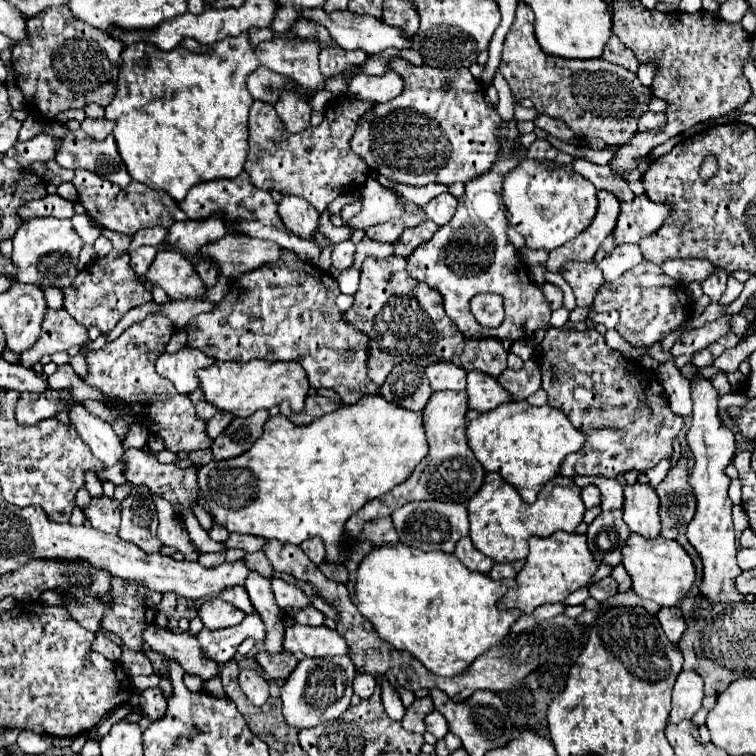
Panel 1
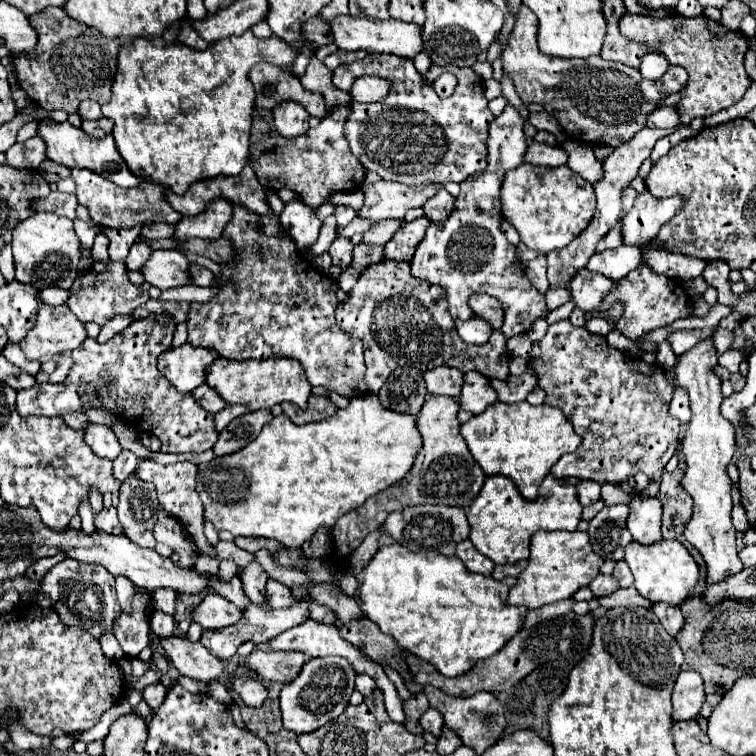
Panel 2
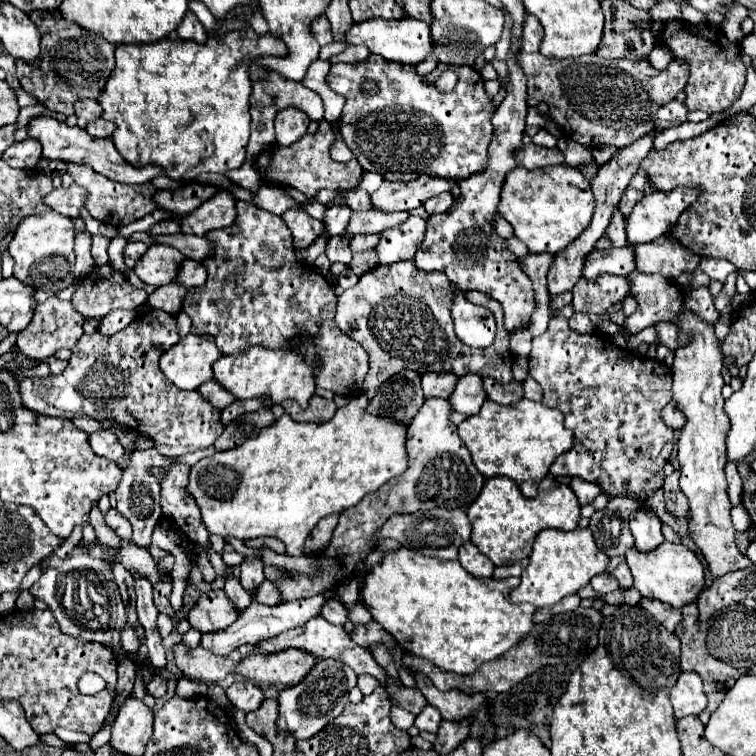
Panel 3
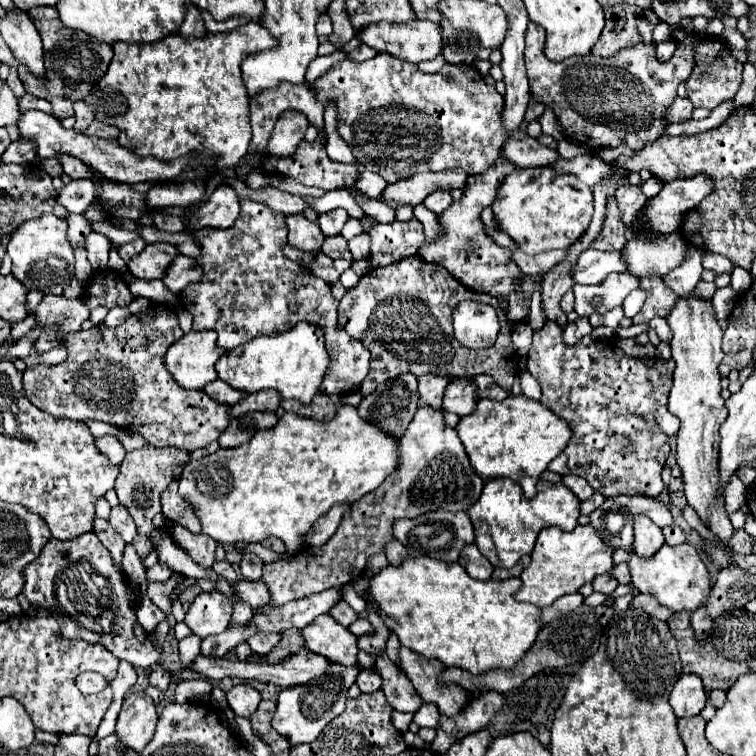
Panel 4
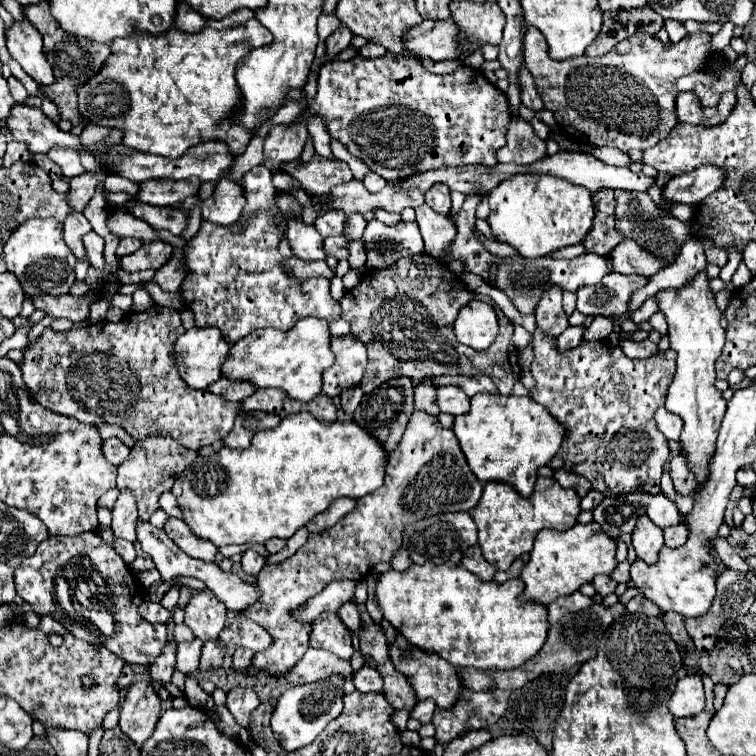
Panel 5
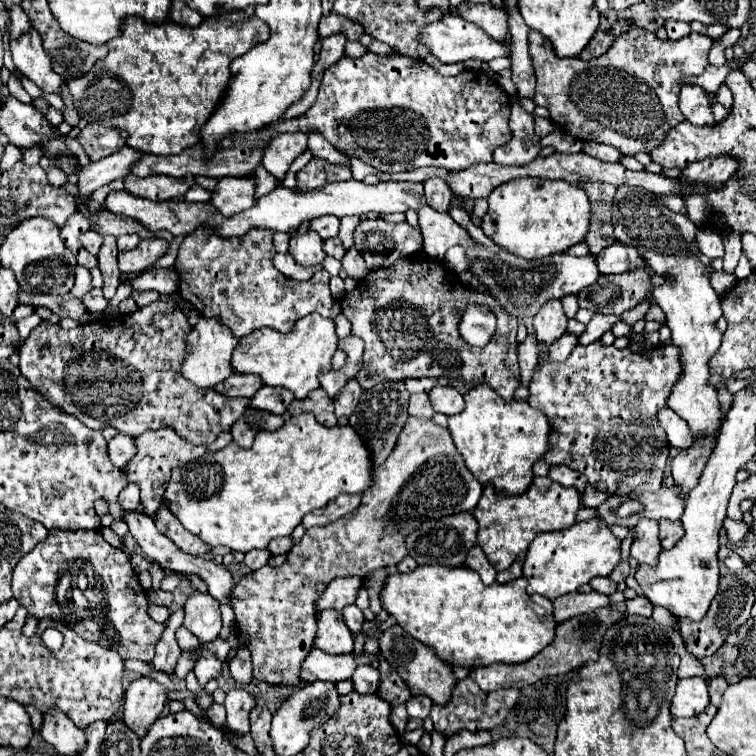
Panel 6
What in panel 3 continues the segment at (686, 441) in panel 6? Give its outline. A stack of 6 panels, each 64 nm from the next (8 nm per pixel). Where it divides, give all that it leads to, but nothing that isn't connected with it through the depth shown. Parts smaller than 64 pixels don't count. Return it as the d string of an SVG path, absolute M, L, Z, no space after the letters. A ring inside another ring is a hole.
M670 402L670 404L662 410L662 418L664 418L664 422L666 422L672 430L676 430L676 432L686 424L686 416L684 416L680 410L676 410L676 404L674 404L674 402Z

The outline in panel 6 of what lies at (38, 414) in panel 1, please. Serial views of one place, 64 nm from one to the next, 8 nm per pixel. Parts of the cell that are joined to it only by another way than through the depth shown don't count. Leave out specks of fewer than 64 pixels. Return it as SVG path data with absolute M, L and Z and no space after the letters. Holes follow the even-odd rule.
M160 300L130 316L102 318L74 330L40 322L22 344L18 366L38 394L48 396L50 388L60 388L52 402L88 428L112 426L136 438L146 430L170 426L186 442L208 446L244 414L248 398L230 400L214 388L202 390L180 376L186 332L190 332L186 316Z

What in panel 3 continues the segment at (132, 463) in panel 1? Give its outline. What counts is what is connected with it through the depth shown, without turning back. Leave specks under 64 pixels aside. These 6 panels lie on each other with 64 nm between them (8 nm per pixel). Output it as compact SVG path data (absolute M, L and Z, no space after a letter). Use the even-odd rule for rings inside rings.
M170 464L170 466L164 466L164 468L150 468L150 472L160 480L160 488L162 488L162 498L160 498L160 506L162 506L162 514L172 518L176 522L176 526L198 546L206 548L208 552L208 558L216 570L216 574L226 574L226 564L222 560L220 554L216 554L210 546L210 540L208 540L208 530L202 522L202 516L200 516L200 508L196 504L196 500L186 492L186 486L188 486L188 474L190 474L190 466L188 464Z

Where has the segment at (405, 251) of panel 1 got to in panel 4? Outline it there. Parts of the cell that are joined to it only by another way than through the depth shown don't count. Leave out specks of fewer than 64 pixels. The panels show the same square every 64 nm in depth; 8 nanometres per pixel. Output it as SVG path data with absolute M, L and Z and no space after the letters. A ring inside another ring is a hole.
M412 218L408 222L376 224L370 230L372 248L370 248L370 266L388 266L402 258L416 256L418 248L424 244L424 228Z

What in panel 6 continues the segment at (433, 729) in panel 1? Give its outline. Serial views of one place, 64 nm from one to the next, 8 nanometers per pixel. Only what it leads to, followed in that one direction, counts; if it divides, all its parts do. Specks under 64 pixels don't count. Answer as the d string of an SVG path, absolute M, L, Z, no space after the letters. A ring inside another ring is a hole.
M412 696L412 700L408 700L406 710L410 714L410 718L428 718L430 716L430 708L432 708L432 700L430 698L422 698L422 696Z

